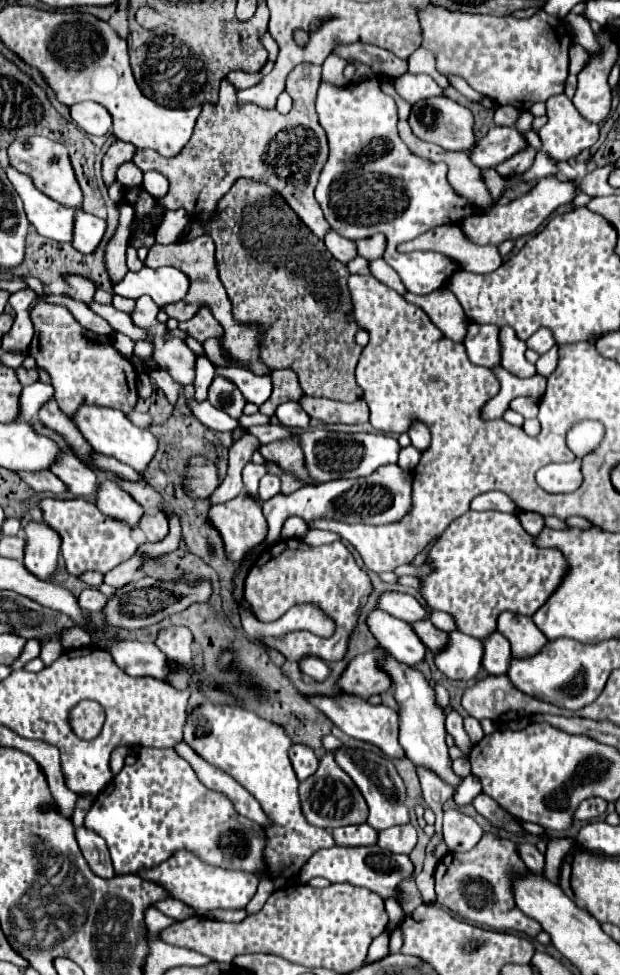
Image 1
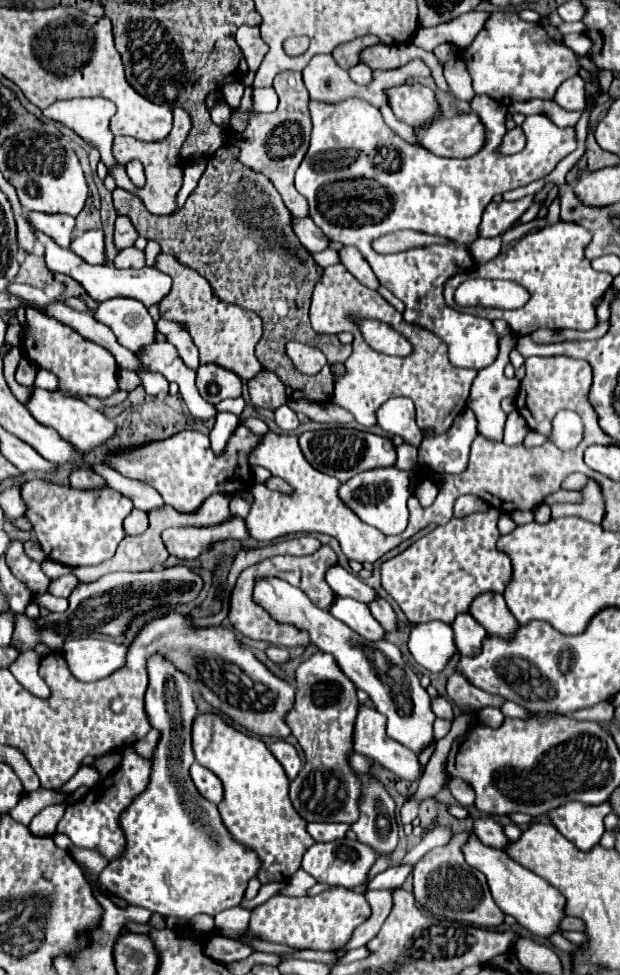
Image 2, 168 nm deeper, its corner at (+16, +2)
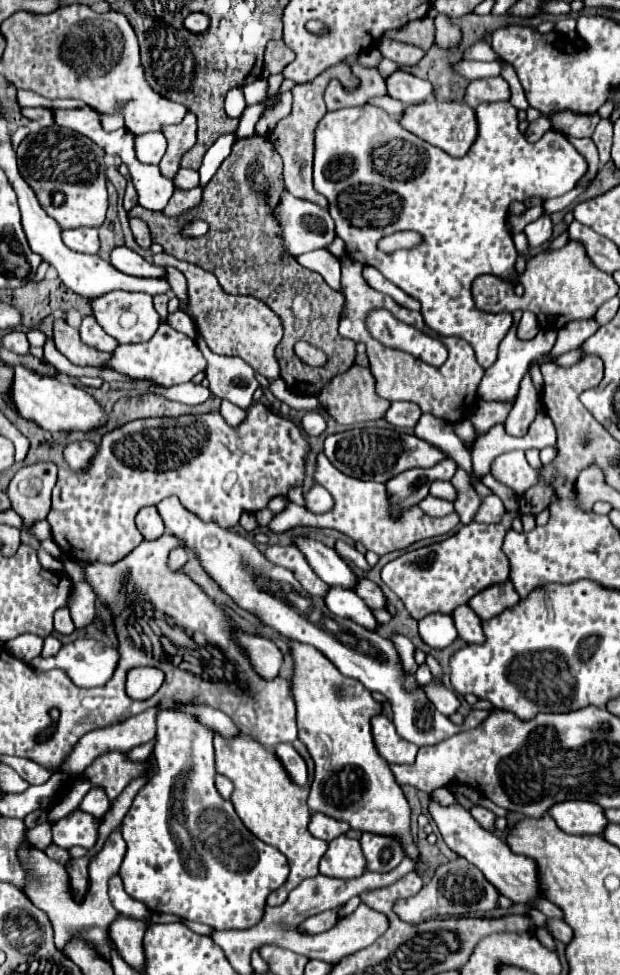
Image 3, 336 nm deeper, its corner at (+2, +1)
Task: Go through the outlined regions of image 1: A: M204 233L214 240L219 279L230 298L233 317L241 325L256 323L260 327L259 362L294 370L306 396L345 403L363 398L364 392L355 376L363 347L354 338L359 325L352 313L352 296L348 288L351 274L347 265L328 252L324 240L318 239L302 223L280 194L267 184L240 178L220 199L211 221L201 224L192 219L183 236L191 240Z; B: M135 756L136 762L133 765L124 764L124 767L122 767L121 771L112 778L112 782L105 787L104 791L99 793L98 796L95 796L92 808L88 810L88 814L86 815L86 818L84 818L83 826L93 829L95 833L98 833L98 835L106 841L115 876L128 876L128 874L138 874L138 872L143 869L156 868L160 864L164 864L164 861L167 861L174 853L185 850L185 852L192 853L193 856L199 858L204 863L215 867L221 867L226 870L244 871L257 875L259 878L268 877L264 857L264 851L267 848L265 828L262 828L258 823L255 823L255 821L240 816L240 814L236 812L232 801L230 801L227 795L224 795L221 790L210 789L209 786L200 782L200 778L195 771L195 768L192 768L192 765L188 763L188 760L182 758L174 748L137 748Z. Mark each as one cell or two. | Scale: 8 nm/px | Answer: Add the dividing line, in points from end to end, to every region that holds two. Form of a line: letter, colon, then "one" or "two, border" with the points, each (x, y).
A: one
B: one

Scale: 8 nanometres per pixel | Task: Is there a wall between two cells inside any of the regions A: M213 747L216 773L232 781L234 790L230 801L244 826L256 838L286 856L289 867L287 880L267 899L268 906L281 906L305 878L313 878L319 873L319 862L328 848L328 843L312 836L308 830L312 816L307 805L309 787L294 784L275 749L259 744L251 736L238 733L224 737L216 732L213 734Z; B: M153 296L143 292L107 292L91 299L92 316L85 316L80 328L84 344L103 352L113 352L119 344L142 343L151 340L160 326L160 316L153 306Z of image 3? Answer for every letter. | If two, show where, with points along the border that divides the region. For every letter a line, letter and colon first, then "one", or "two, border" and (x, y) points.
A: one
B: two, border (93, 314), (93, 318), (99, 326), (119, 343)

